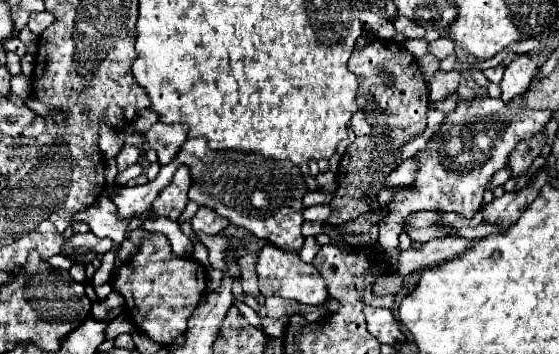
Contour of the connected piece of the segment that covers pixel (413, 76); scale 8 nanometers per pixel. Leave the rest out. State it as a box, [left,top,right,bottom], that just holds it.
[328,40,428,224]

